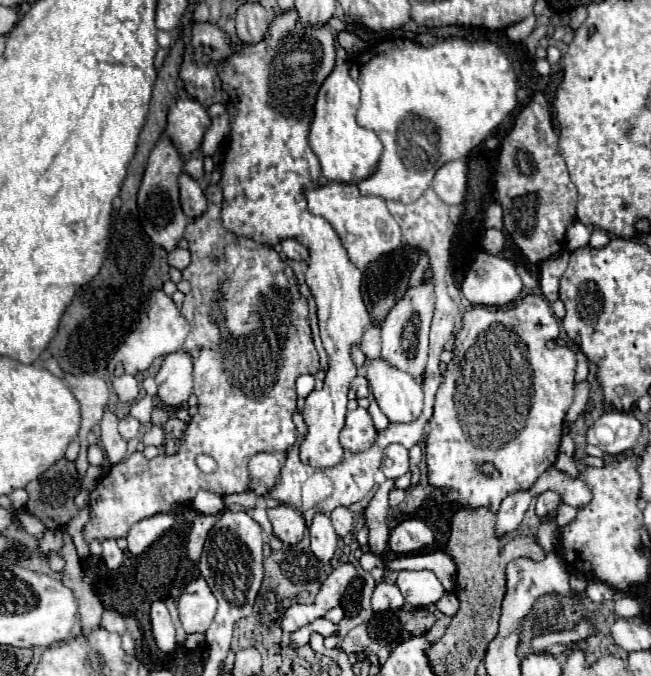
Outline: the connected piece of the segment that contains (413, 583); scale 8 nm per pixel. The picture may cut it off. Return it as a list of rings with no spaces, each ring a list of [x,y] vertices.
[[[402,570],[398,572],[396,586],[404,594],[406,604],[414,608],[426,608],[428,604],[436,604],[440,596],[446,592],[440,580],[428,570]]]

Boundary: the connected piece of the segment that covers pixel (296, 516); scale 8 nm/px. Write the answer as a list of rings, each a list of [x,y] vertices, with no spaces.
[[[280,504],[280,506],[268,510],[268,518],[272,522],[274,534],[286,546],[296,544],[298,540],[302,540],[302,536],[306,532],[306,522],[304,522],[304,516],[298,510],[294,510],[286,504]]]

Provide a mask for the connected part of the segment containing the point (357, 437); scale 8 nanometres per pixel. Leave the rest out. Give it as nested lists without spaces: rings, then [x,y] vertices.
[[[356,408],[354,412],[346,414],[346,424],[340,432],[340,444],[344,450],[350,452],[364,452],[376,440],[376,428],[368,410]]]

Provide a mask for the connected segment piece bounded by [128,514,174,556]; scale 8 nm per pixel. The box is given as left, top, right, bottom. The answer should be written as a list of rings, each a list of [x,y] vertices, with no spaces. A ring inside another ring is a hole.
[[[156,514],[156,516],[136,522],[128,532],[130,554],[138,556],[144,550],[148,550],[148,546],[152,542],[156,542],[164,532],[168,532],[172,528],[172,524],[174,524],[174,518],[170,514]]]

